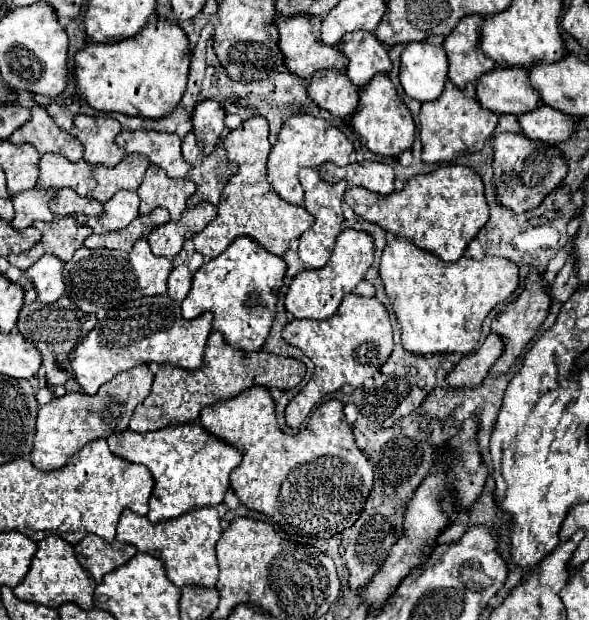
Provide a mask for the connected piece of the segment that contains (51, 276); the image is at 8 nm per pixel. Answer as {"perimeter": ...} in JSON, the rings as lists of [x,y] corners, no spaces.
{"perimeter":[[[42,256],[32,268],[28,268],[26,274],[36,288],[40,302],[44,304],[56,302],[66,292],[62,270],[64,262],[56,260],[54,256]]]}

